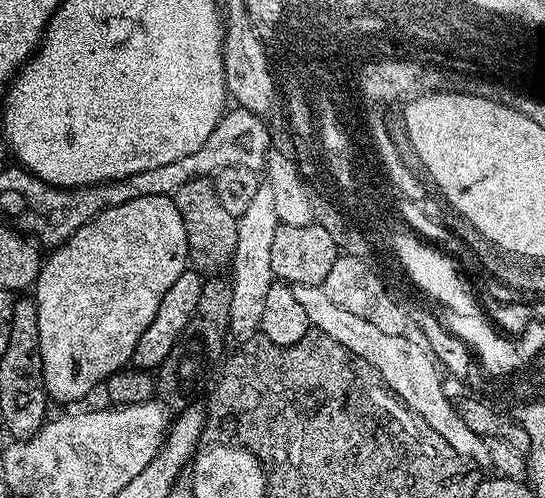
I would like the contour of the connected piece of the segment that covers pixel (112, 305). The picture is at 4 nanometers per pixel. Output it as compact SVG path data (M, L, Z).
M170 195L139 196L117 207L107 207L98 212L89 222L83 224L61 246L54 249L42 261L41 271L35 283L35 301L39 312L39 352L43 356L42 374L48 397L57 402L77 402L85 398L93 389L100 387L106 378L110 378L116 370L124 370L132 363L135 344L139 344L139 336L147 332L147 324L155 320L155 312L159 312L159 304L163 304L163 295L167 288L179 280L179 276L190 265L189 245L187 244L187 228L183 224L183 216L179 216L179 208Z

